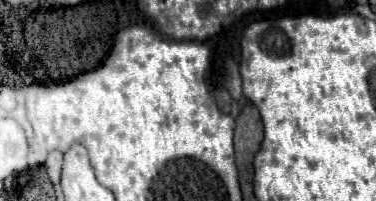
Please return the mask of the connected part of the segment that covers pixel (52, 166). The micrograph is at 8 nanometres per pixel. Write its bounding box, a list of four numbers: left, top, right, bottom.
[45,152,63,184]

